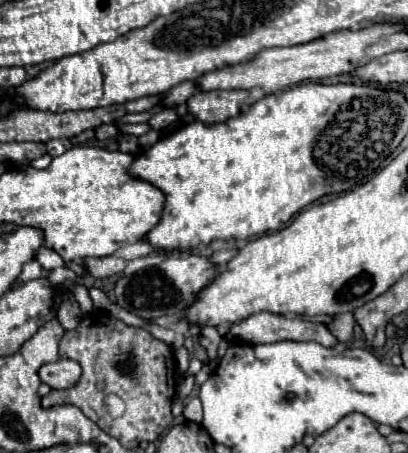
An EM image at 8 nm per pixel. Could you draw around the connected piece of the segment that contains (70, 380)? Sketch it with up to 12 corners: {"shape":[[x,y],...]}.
{"shape":[[57,360],[39,368],[39,378],[55,390],[77,384],[81,366]]}

